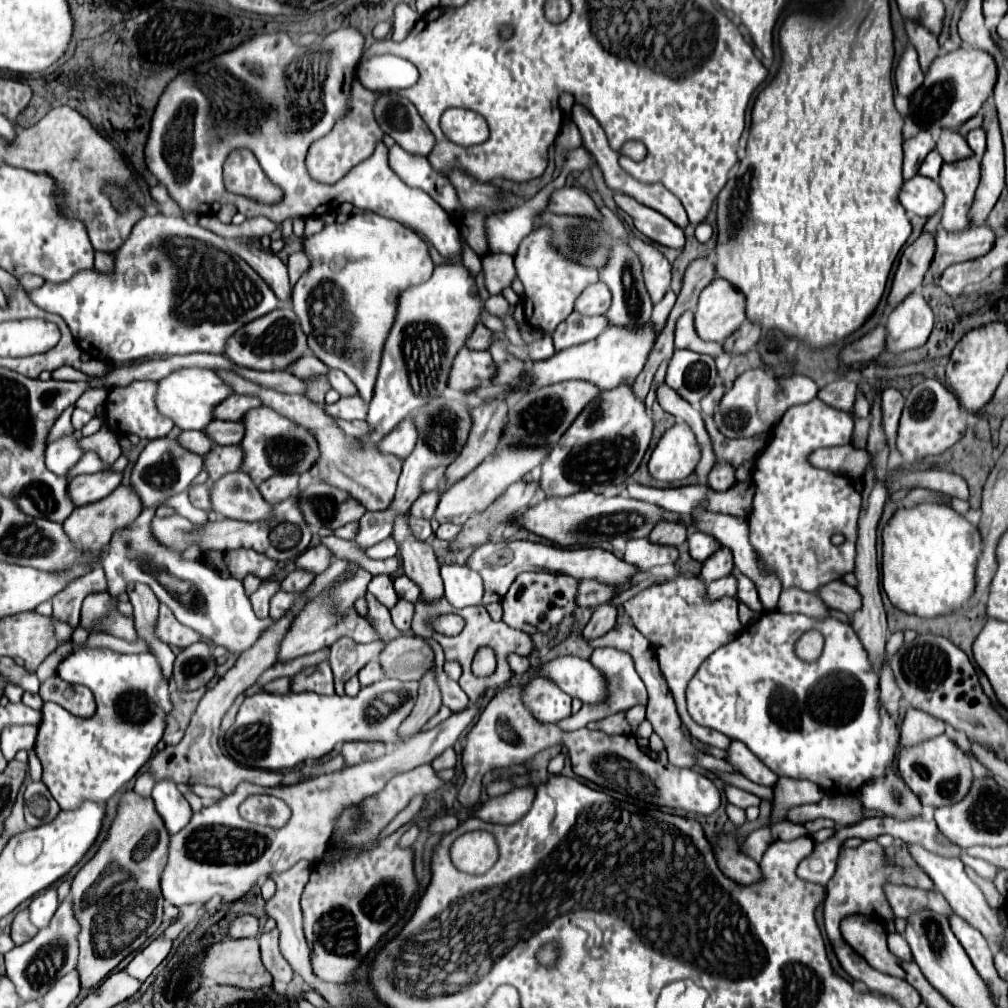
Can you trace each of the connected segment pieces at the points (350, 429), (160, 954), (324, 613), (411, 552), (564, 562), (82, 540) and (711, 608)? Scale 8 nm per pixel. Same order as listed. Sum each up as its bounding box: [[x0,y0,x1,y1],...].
[[336,419,370,437],[124,937,172,981],[278,567,378,661],[392,517,444,601],[466,541,636,605],[62,485,142,551],[622,575,742,749]]

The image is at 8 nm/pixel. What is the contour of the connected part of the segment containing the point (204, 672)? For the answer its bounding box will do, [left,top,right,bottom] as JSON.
[172,641,216,691]

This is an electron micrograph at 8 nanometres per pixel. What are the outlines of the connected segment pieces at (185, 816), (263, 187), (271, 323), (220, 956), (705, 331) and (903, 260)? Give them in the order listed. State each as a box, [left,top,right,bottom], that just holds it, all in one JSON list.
[[152,781,192,833],[224,149,272,205],[226,309,306,371],[200,939,272,989],[696,277,744,341],[888,235,934,305]]

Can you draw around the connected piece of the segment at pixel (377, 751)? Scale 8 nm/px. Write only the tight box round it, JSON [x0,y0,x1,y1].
[340,743,386,765]

